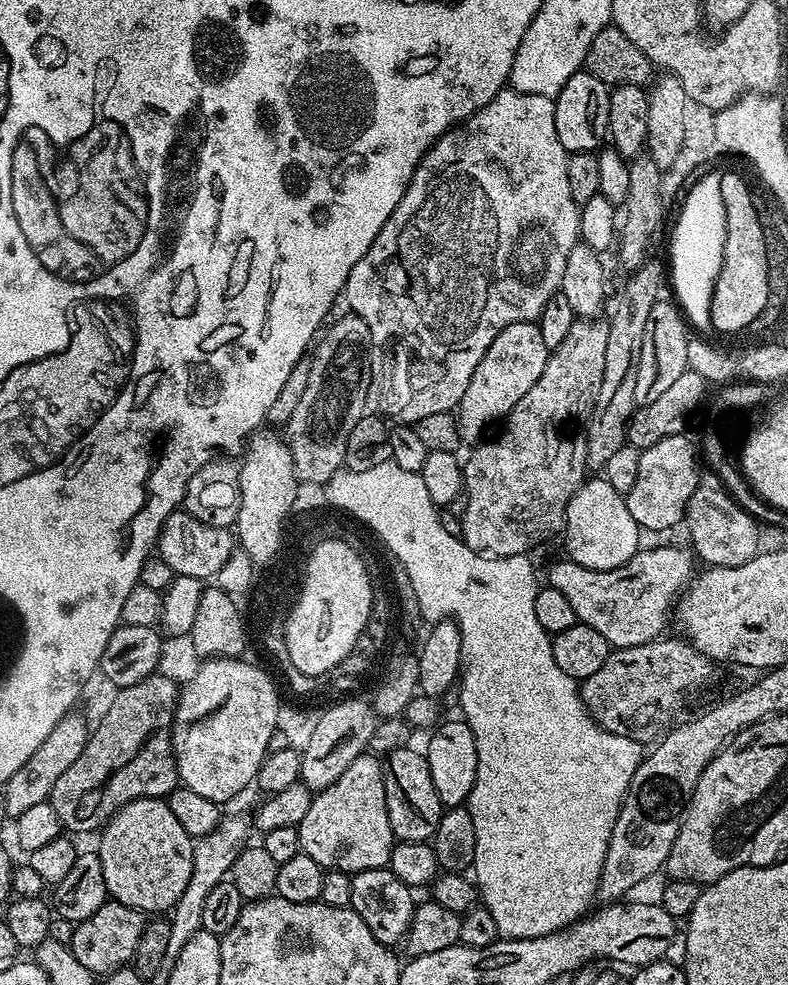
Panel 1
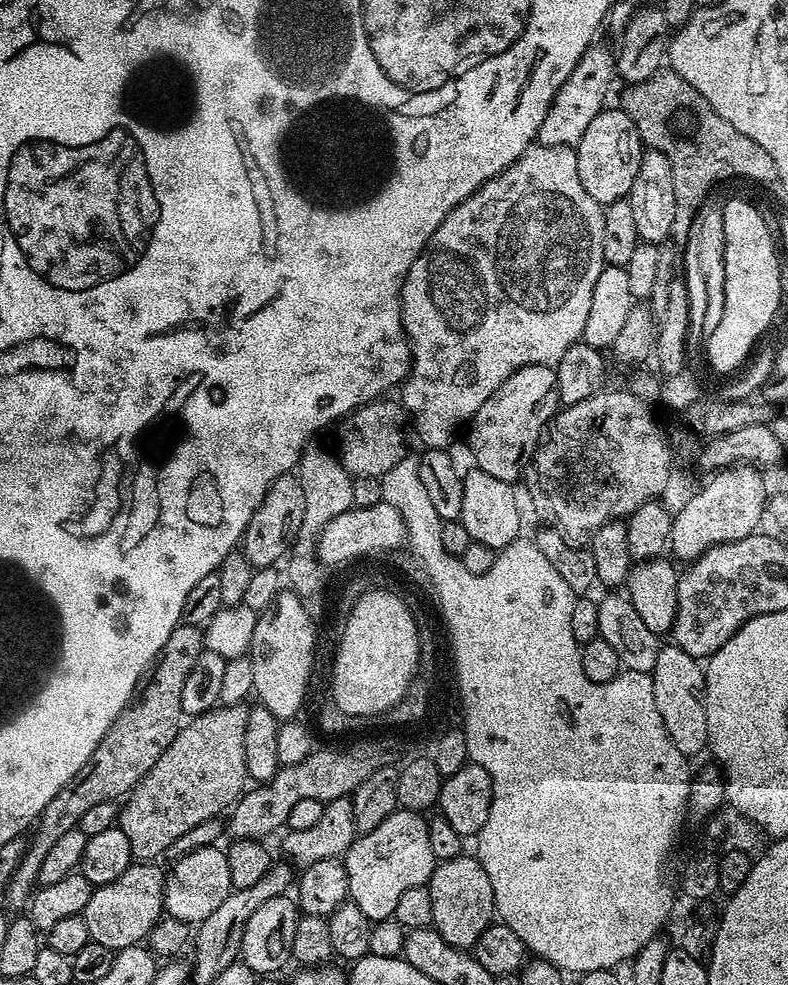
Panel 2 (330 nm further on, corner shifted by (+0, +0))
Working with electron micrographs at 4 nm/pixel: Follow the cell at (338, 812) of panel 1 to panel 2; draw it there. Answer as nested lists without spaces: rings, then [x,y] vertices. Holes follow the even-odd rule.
[[[397,810],[389,814],[374,830],[357,835],[343,854],[348,879],[348,900],[370,921],[390,920],[398,897],[413,886],[425,886],[438,861],[430,850],[428,820],[419,811]]]

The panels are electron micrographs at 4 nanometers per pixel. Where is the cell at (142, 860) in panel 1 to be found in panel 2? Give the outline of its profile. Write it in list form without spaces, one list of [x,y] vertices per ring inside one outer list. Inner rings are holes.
[[[223,847],[198,848],[181,856],[171,865],[164,881],[164,911],[167,915],[186,922],[189,926],[199,926],[203,920],[210,918],[222,902],[231,896],[234,889],[230,878],[228,853]]]

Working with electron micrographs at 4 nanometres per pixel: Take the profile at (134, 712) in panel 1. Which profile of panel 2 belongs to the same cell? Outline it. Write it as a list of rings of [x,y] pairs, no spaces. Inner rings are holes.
[[[226,704],[217,706],[203,712],[201,716],[191,717],[181,727],[180,733],[174,738],[174,742],[170,742],[170,746],[166,746],[166,754],[162,754],[162,758],[158,758],[158,762],[154,762],[154,766],[136,783],[135,788],[128,793],[123,801],[122,807],[118,812],[118,827],[122,830],[122,834],[126,834],[126,839],[130,841],[130,850],[133,857],[140,862],[152,862],[157,858],[163,857],[167,853],[170,842],[174,842],[174,838],[179,838],[182,834],[186,834],[186,830],[194,830],[194,826],[198,826],[207,820],[215,820],[225,810],[231,809],[232,805],[240,799],[246,788],[246,718],[248,717],[248,708],[244,704]]]

